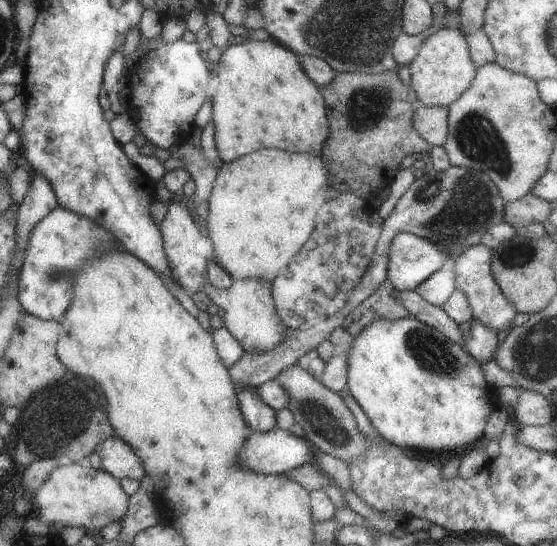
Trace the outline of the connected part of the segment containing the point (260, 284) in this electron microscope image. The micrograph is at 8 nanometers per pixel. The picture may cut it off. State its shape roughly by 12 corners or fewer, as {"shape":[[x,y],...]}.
{"shape":[[237,279],[202,291],[223,310],[223,327],[250,353],[264,353],[289,330],[270,282]]}

